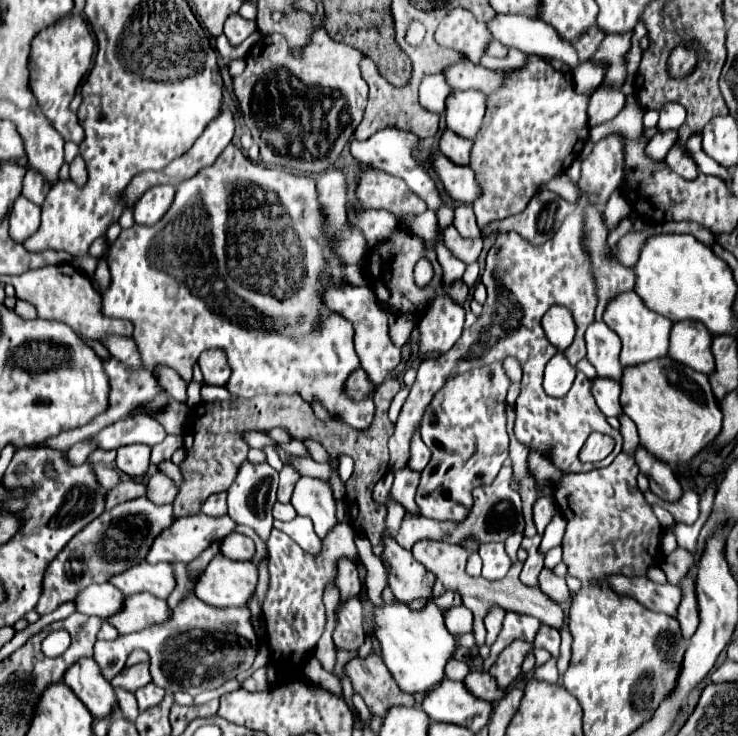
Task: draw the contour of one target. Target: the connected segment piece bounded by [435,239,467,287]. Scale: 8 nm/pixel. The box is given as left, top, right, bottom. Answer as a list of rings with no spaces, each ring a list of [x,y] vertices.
[[[439,239],[439,245],[437,245],[435,251],[437,251],[437,261],[439,261],[441,269],[443,269],[443,285],[449,287],[451,283],[455,283],[455,281],[459,281],[459,279],[463,277],[467,265],[465,265],[463,261],[459,261],[457,257],[453,257],[453,255],[443,247],[443,239]]]

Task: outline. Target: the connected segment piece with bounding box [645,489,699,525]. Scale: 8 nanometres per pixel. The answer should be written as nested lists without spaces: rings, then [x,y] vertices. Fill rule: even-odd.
[[[689,489],[683,491],[681,499],[673,501],[673,503],[659,499],[659,497],[653,495],[651,491],[645,491],[645,499],[647,499],[649,505],[659,505],[659,507],[663,507],[665,511],[669,511],[677,523],[693,525],[695,519],[699,517],[699,495],[697,495],[695,491],[689,491]]]

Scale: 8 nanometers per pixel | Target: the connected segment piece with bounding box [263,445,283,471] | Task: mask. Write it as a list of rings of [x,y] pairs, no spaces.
[[[271,445],[271,447],[263,447],[263,453],[265,453],[265,457],[267,457],[267,463],[269,463],[273,469],[281,471],[281,467],[283,467],[283,461],[279,459],[279,453],[277,453],[275,445]]]

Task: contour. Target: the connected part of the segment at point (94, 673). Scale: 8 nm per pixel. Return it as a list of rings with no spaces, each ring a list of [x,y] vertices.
[[[81,657],[77,663],[73,663],[65,671],[63,683],[73,689],[73,693],[95,717],[111,713],[115,703],[113,687],[109,685],[109,681],[103,679],[93,657]]]

